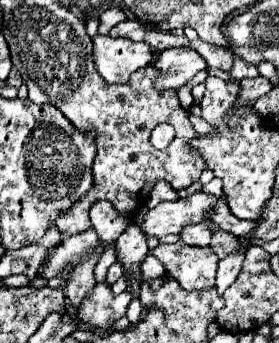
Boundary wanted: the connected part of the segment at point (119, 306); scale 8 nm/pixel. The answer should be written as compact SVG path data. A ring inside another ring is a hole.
M100 281L94 285L92 293L84 299L84 305L78 309L78 319L90 327L112 327L112 323L126 315L126 309L132 301L130 291L124 291L120 295L112 293L112 287L108 281Z

